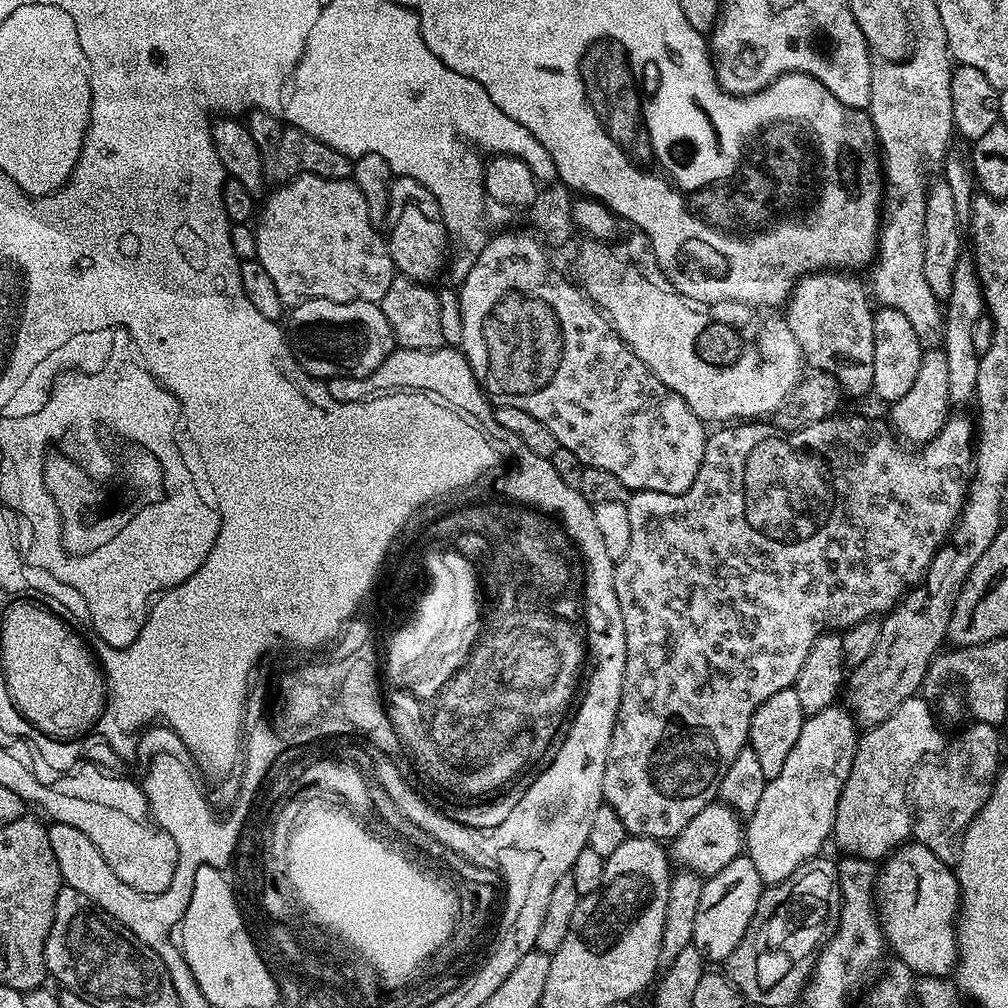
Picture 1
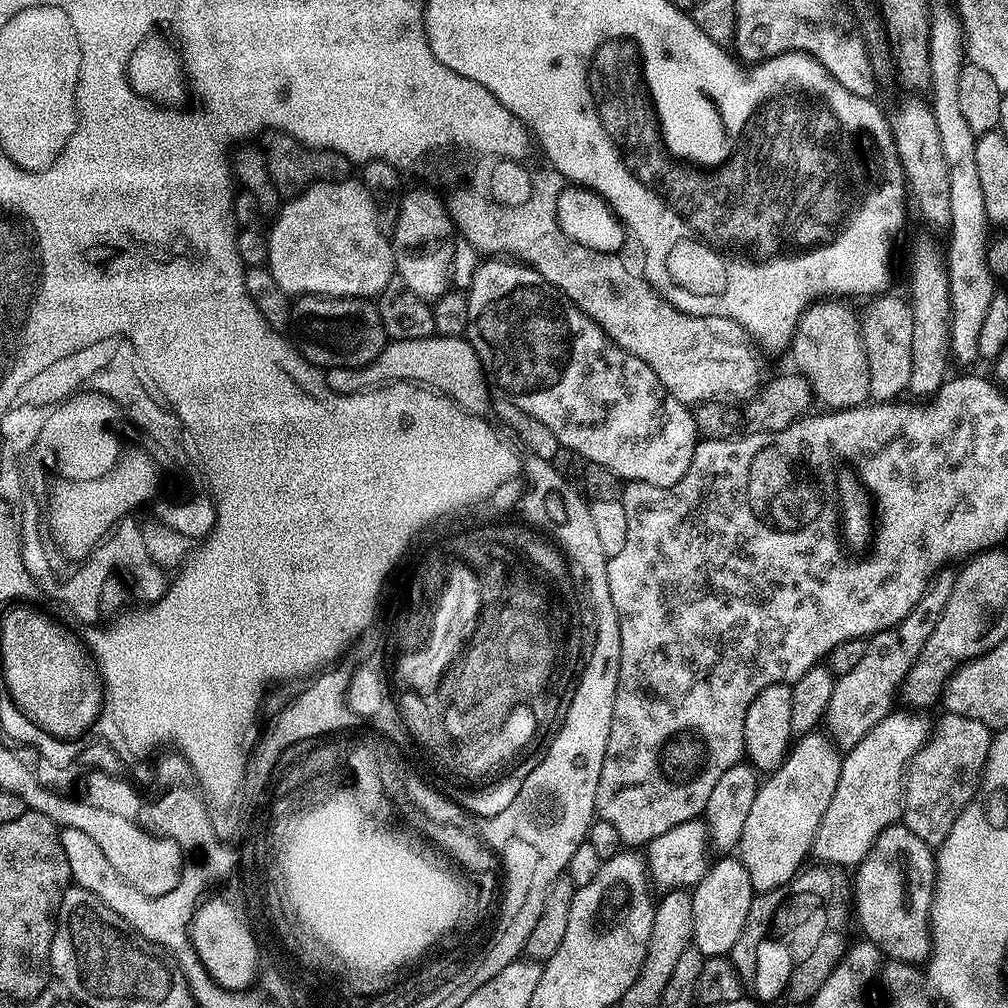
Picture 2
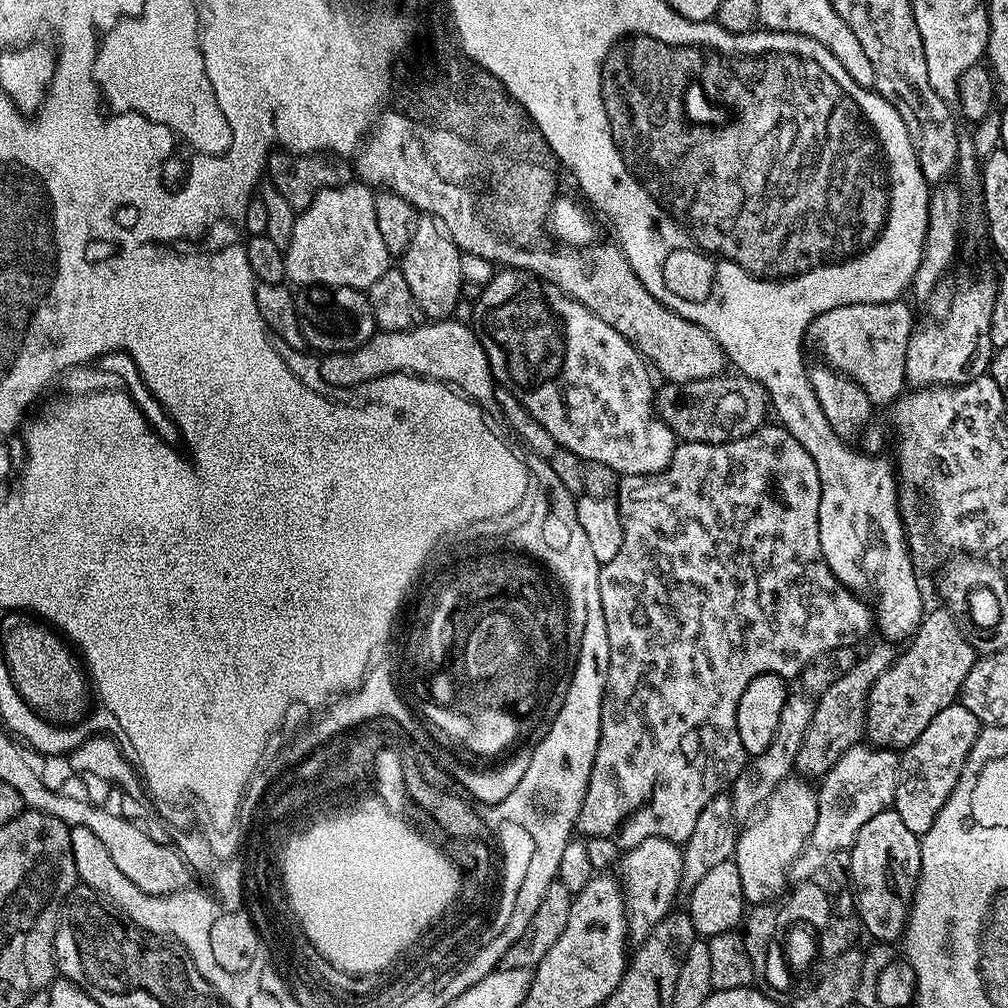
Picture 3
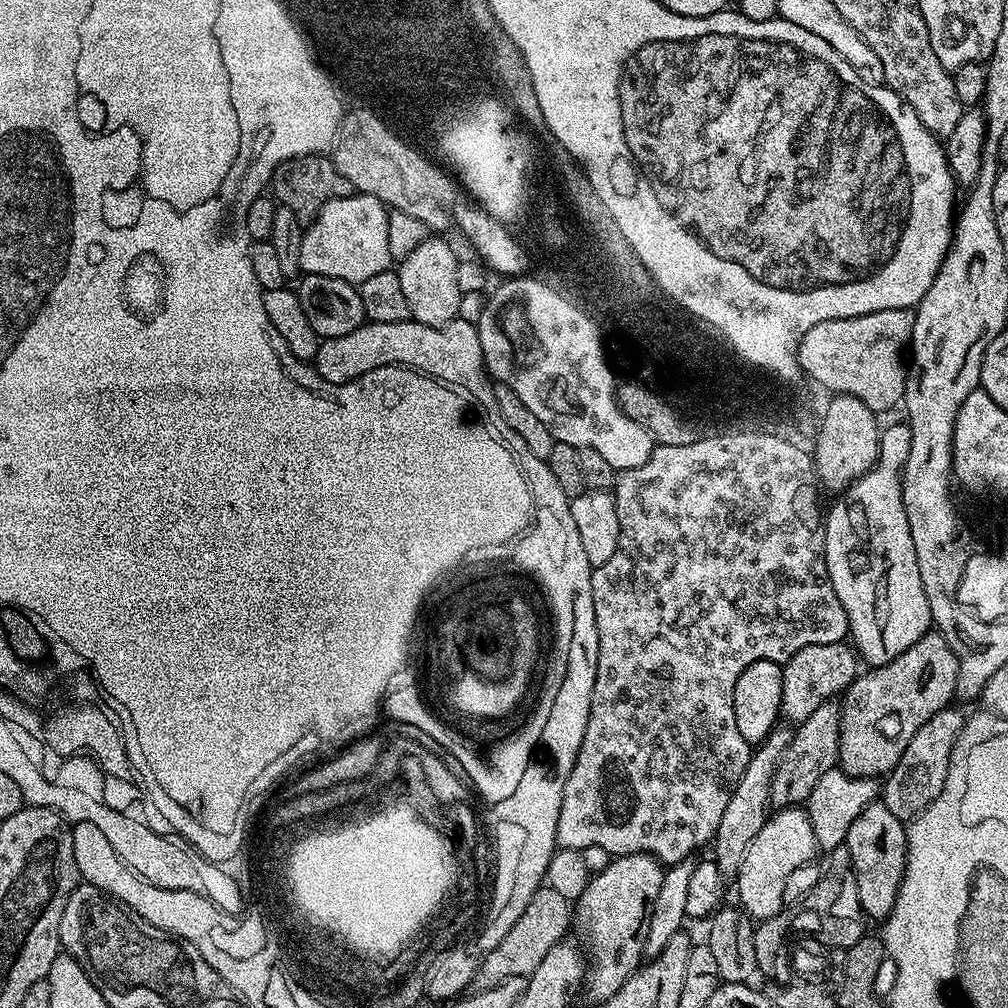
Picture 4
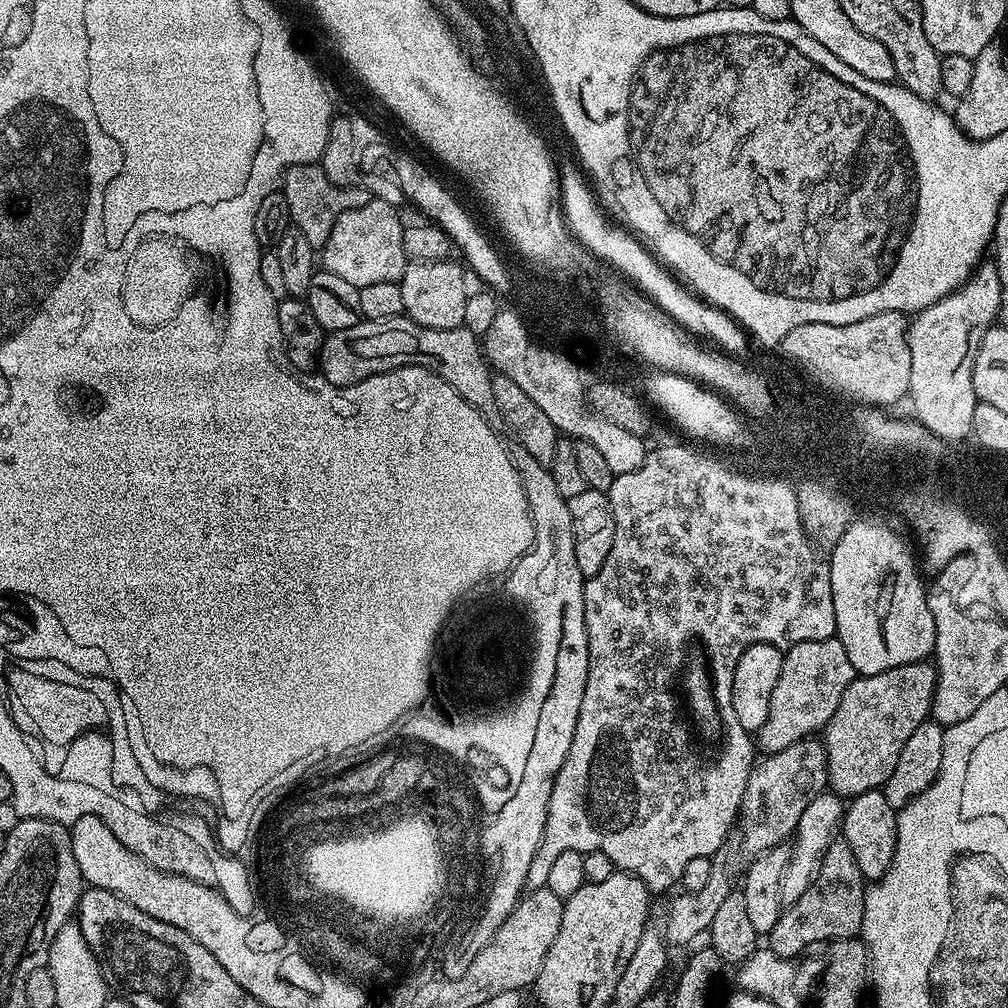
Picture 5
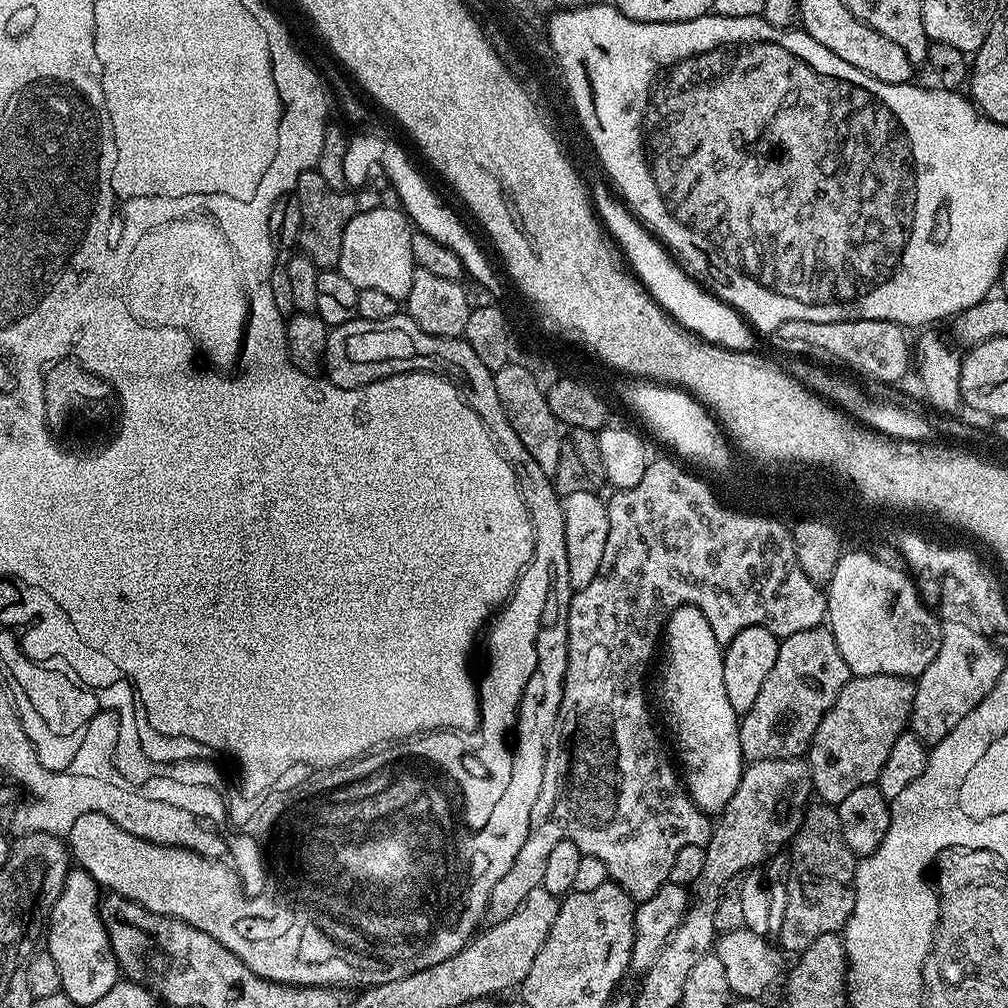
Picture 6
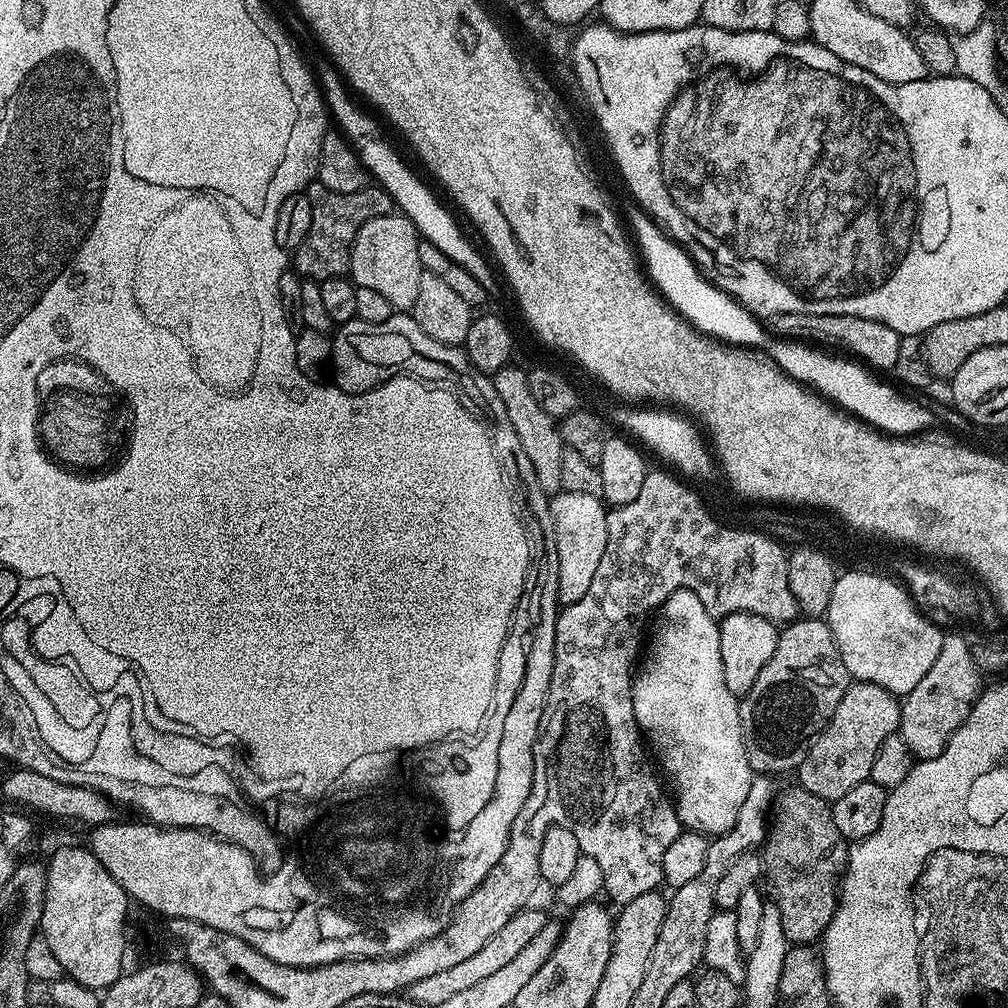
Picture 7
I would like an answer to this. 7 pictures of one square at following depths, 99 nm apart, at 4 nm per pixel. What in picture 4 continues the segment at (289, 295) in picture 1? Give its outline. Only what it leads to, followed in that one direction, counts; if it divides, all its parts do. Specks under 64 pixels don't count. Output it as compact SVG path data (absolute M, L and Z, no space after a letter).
M353 194L326 202L300 237L301 273L338 278L358 286L373 274L389 271L393 259L386 238L388 214L389 209L379 195Z

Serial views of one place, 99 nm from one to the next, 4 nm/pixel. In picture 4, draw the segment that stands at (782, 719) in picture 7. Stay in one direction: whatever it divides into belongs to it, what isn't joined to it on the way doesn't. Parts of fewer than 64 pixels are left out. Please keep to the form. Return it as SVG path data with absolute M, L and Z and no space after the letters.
M847 643L802 646L802 650L798 650L798 654L794 654L794 658L790 658L782 666L784 677L780 711L783 719L793 720L788 722L799 726L806 718L810 718L810 714L814 714L814 710L818 710L818 706L822 706L837 694L847 692L858 675L856 664L858 665L857 653Z

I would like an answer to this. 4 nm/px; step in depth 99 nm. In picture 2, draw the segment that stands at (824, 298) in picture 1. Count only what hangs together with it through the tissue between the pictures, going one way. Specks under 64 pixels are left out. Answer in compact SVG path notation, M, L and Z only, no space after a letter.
M836 298L811 304L800 315L790 345L792 360L796 363L795 371L807 380L812 387L813 397L821 400L825 404L823 407L828 410L858 408L869 403L872 394L870 366L860 338L858 316L844 304L847 303Z

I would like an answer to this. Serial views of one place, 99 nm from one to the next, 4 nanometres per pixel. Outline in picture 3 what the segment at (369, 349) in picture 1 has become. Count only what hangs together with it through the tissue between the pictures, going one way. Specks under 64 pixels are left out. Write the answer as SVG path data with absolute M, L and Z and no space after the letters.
M308 286L297 291L295 298L296 313L302 326L304 342L313 353L358 350L358 346L370 342L370 338L378 331L374 310L370 310L367 295L359 288Z

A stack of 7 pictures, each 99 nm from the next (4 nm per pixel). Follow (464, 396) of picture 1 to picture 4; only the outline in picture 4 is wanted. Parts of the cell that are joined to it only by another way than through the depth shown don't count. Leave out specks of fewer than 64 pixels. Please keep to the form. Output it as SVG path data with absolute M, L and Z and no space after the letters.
M414 319L406 322L365 322L358 330L342 334L342 338L321 340L314 361L316 373L331 384L359 382L370 370L382 366L401 364L404 368L415 368L425 376L434 376L441 384L447 384L461 393L473 396L480 408L494 422L502 421L502 410L494 398L494 383L484 364L482 342L478 338L475 323L454 319L440 328L420 324Z

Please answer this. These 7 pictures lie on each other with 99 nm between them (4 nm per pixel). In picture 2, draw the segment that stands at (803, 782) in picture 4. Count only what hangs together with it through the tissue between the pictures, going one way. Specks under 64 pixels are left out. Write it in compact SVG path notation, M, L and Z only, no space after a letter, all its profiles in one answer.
M955 571L939 572L922 594L920 601L914 606L914 610L910 610L910 614L906 614L906 618L902 618L902 622L898 622L893 628L887 628L885 632L878 632L871 637L866 643L866 654L862 654L862 659L854 665L854 670L835 677L836 685L830 694L830 704L823 723L826 728L828 724L826 735L837 749L847 750L858 742L862 742L864 735L874 730L874 726L878 726L878 722L885 720L893 711L892 702L897 701L900 685L903 684L908 671L914 666L922 646L926 646L926 638L934 634L934 626L938 626L938 618L942 618L942 610L946 610L946 598L950 598L950 590L954 590L955 581Z

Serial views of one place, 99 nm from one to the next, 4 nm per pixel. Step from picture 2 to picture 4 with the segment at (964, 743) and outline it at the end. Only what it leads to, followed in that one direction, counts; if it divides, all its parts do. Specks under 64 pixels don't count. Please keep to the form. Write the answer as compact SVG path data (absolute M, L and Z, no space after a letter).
M949 706L918 726L918 734L910 738L910 746L902 750L898 766L894 766L882 784L882 803L894 818L911 822L930 806L930 802L934 802L934 798L938 798L938 794L942 794L942 786L946 786L946 770L950 770L950 754L965 719L965 713L960 713L956 706Z

